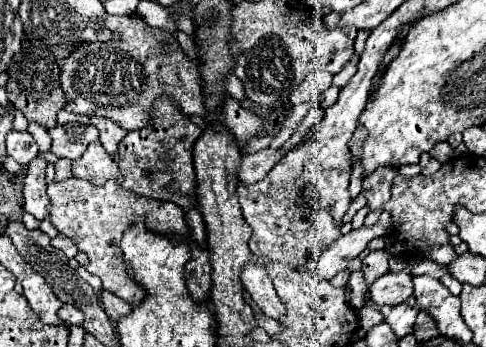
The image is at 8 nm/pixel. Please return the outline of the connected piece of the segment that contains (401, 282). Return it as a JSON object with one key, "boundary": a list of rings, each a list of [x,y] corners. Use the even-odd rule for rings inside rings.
{"boundary":[[[384,274],[370,286],[370,300],[380,306],[398,306],[412,296],[412,274]]]}

